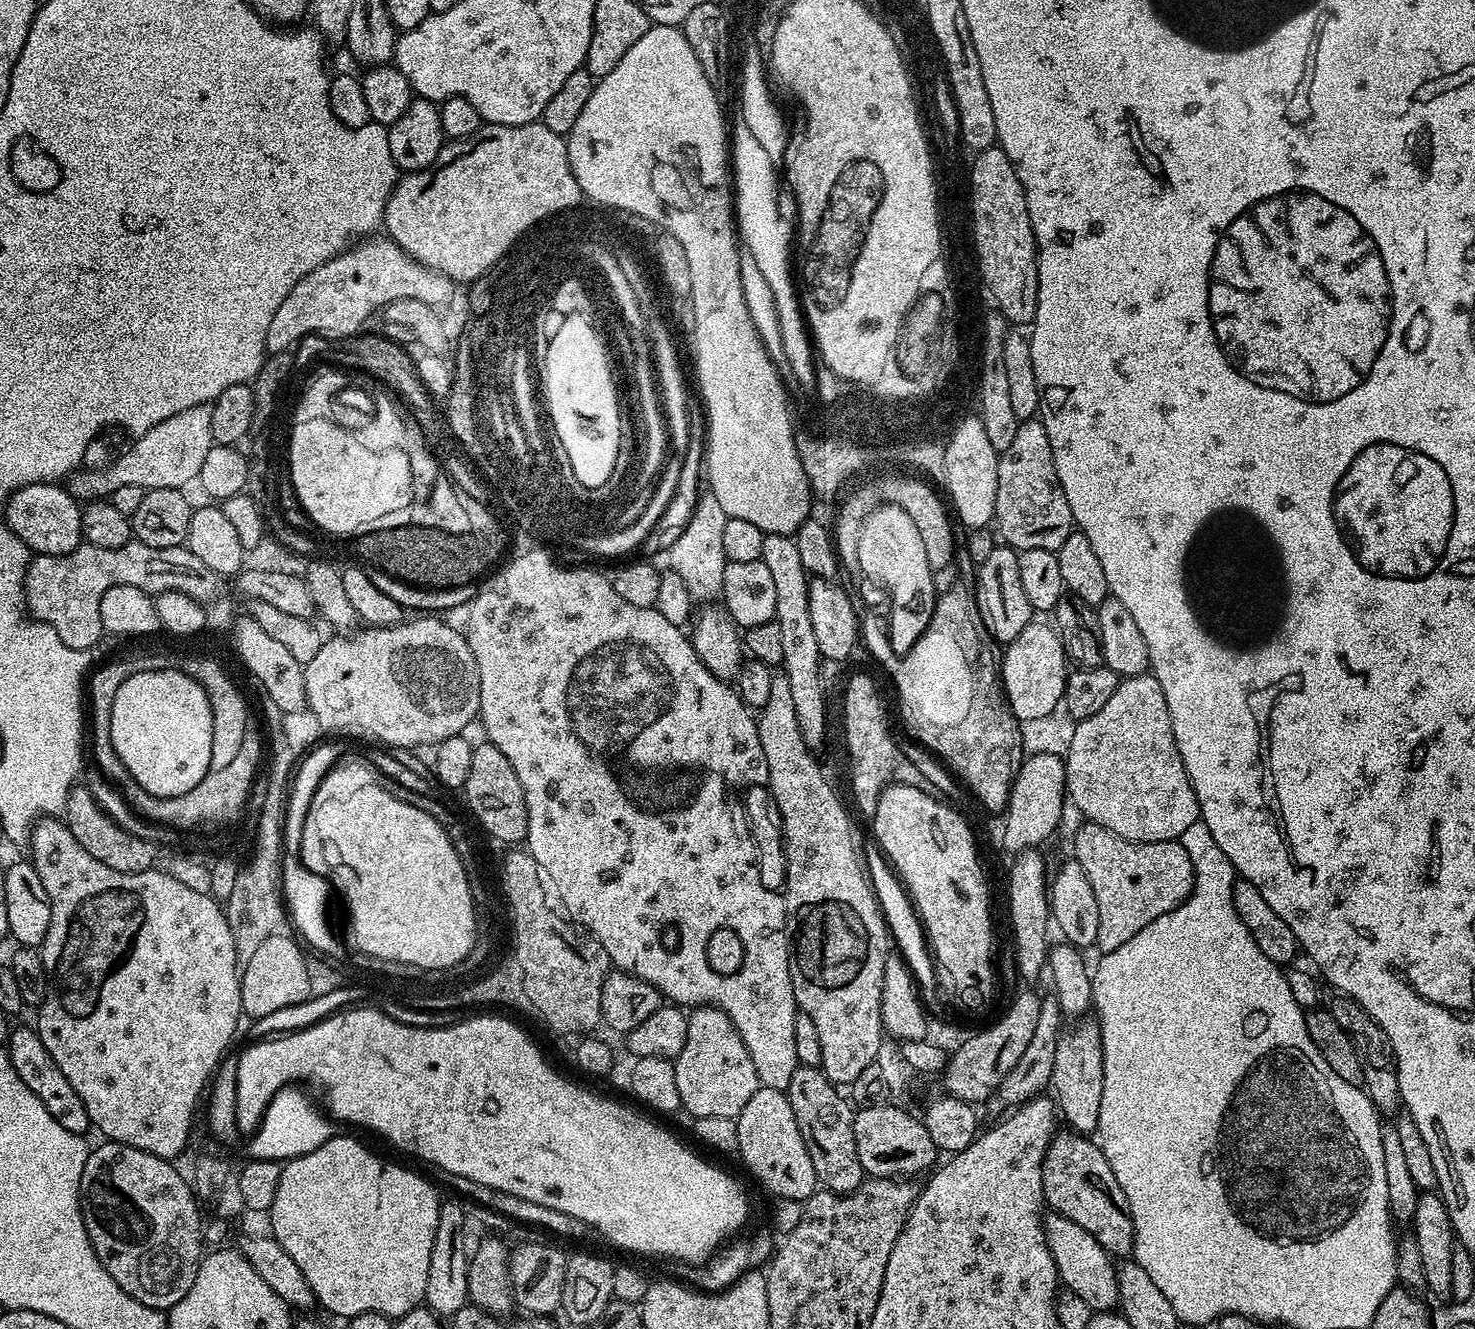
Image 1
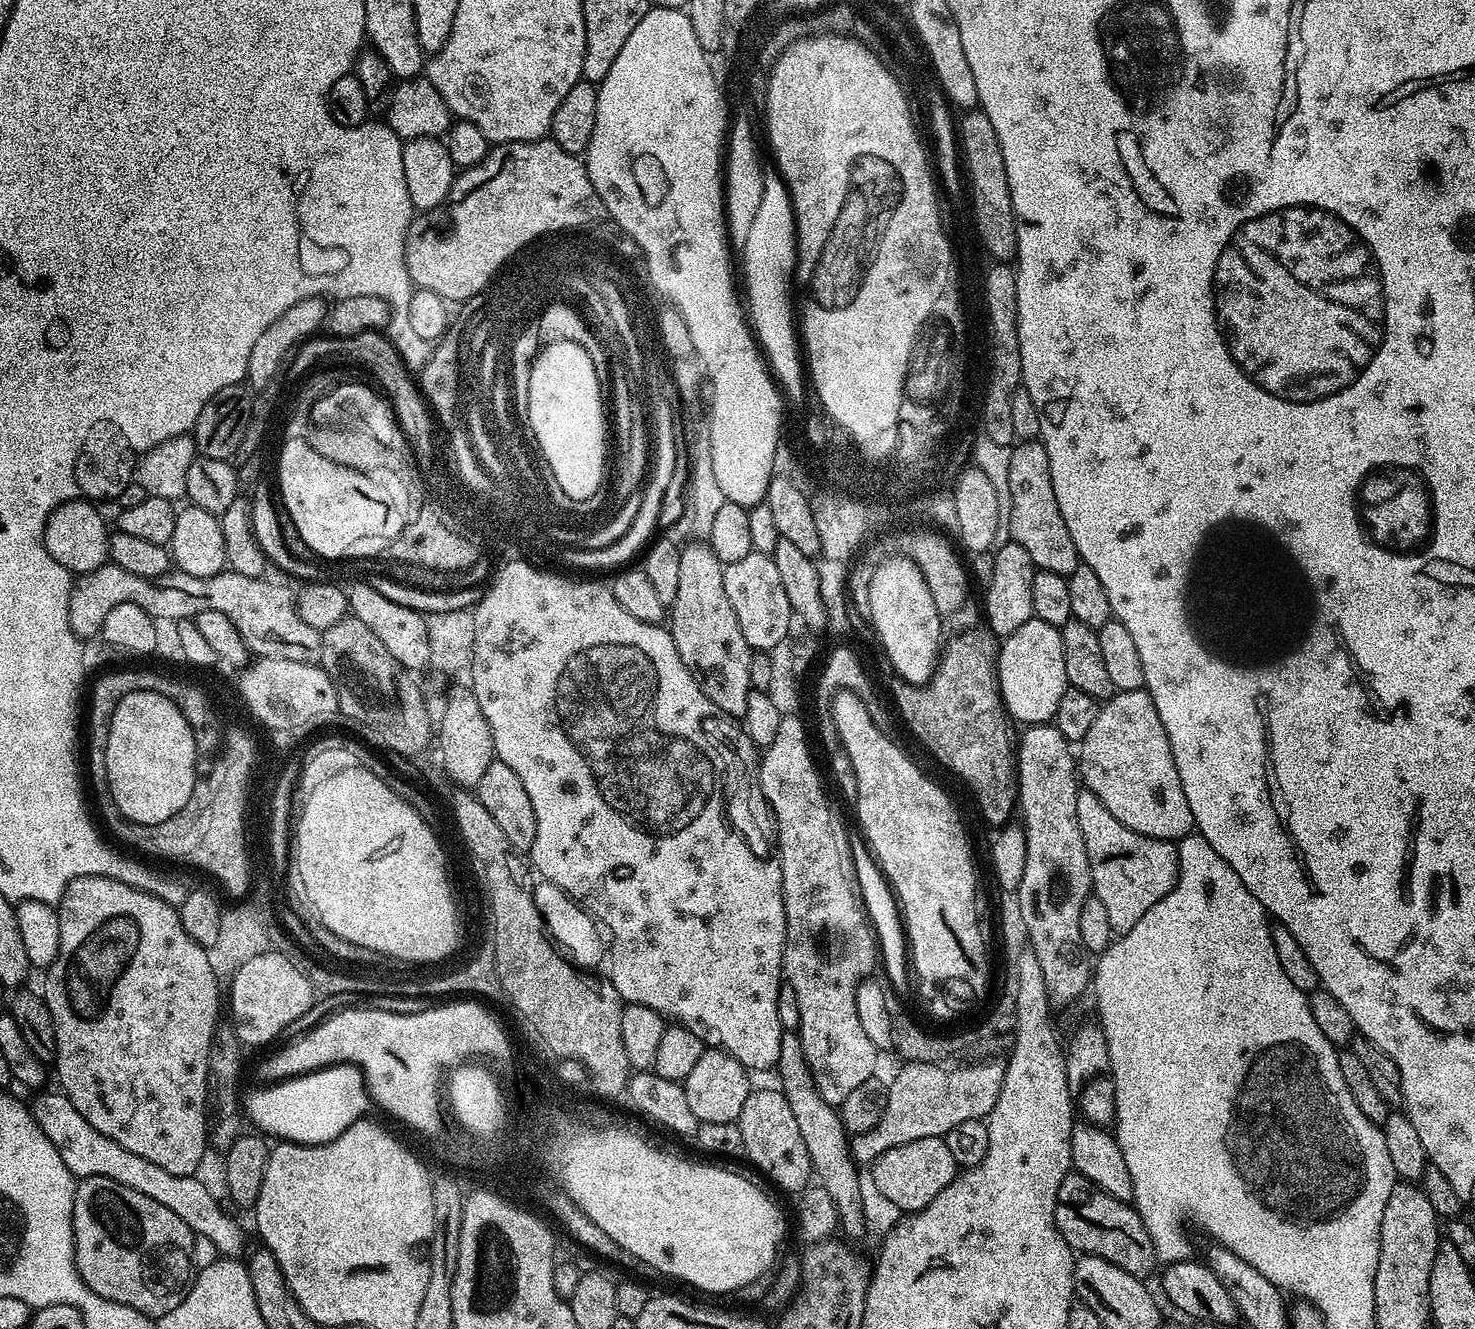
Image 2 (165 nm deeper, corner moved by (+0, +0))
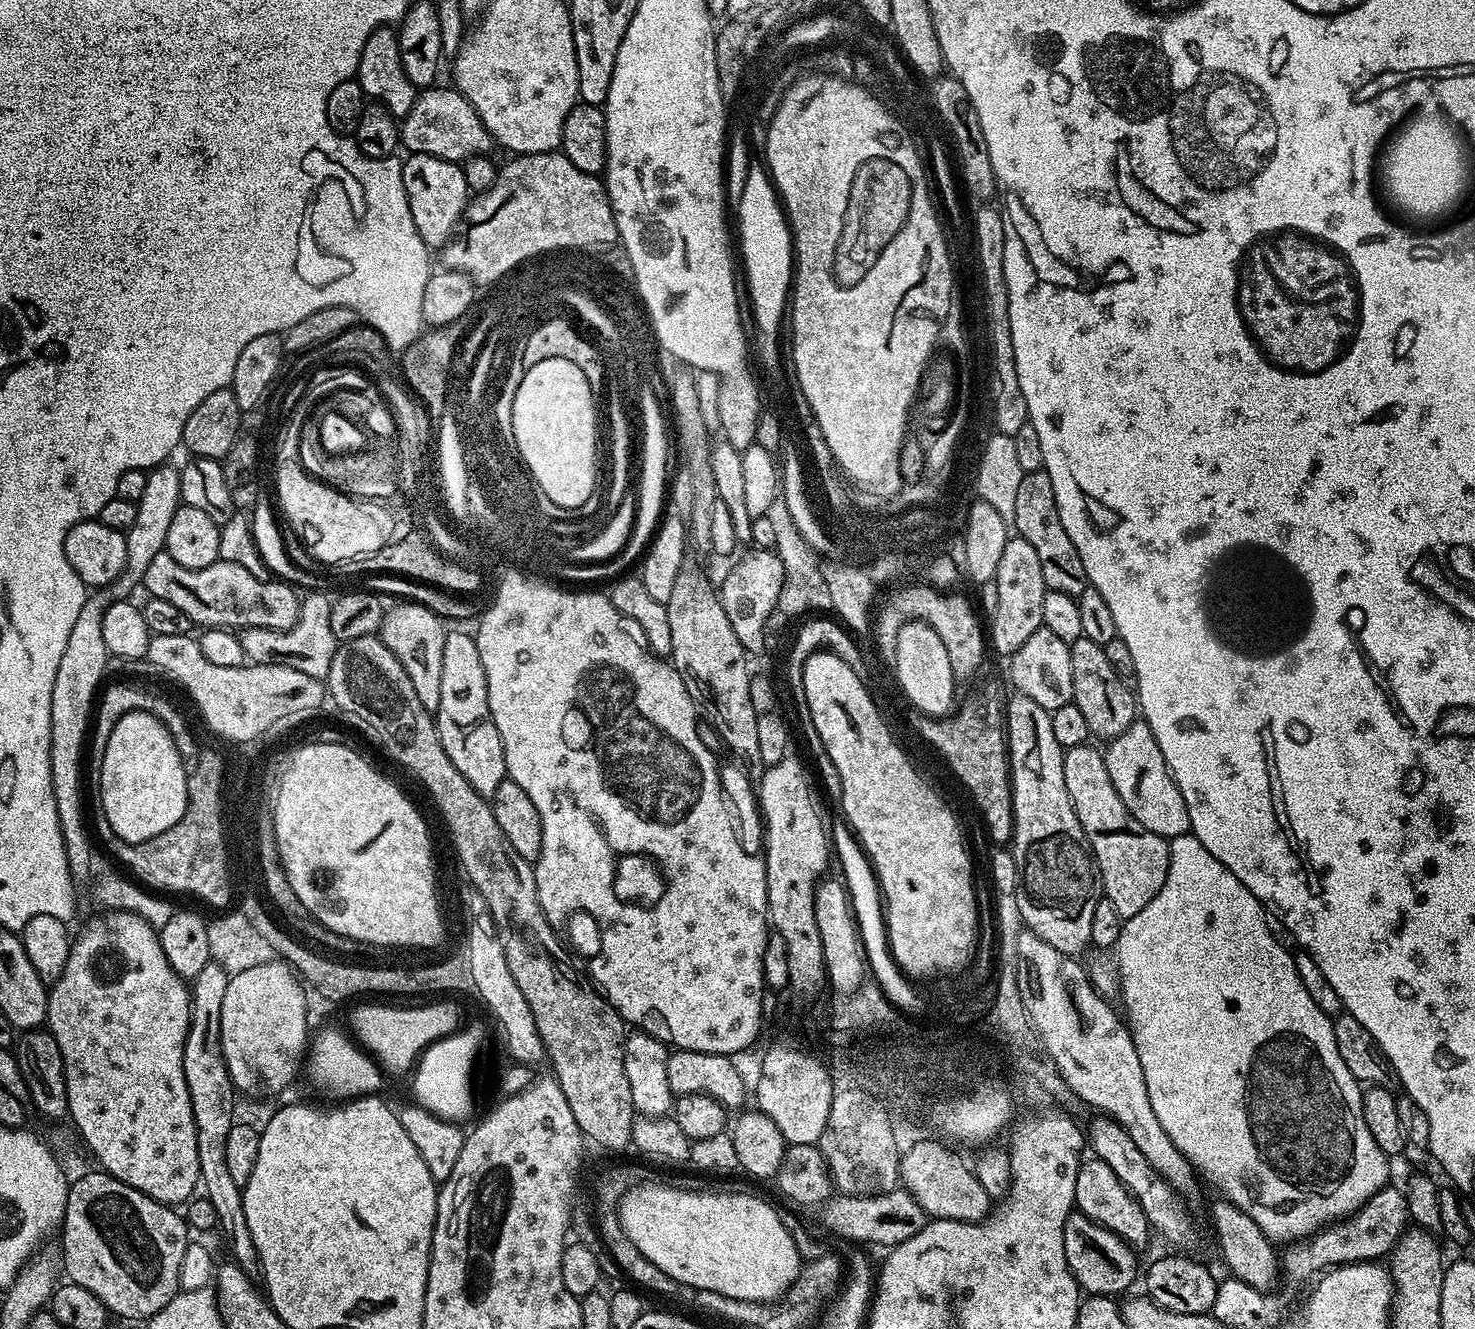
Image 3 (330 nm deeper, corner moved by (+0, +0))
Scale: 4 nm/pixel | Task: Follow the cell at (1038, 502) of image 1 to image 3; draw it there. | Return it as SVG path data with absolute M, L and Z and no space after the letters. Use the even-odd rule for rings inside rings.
M1025 472L1018 485L1018 495L1014 502L1015 535L1026 538L1030 546L1038 554L1038 563L1042 565L1042 578L1049 592L1070 594L1077 597L1090 585L1086 566L1082 566L1082 558L1078 558L1078 550L1074 542L1070 542L1070 534L1062 527L1062 518L1058 518L1058 502L1054 502L1054 486L1044 473Z

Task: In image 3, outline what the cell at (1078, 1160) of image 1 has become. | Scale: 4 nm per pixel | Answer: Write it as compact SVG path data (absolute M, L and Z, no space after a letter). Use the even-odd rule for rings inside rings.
M1079 1210L1072 1211L1066 1218L1064 1245L1066 1262L1085 1293L1116 1298L1119 1292L1127 1293L1127 1288L1135 1282L1137 1249Z

